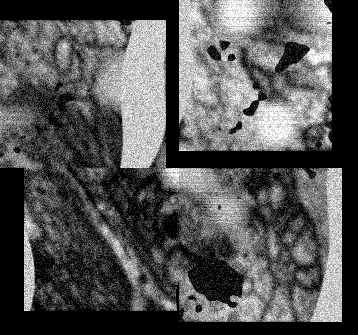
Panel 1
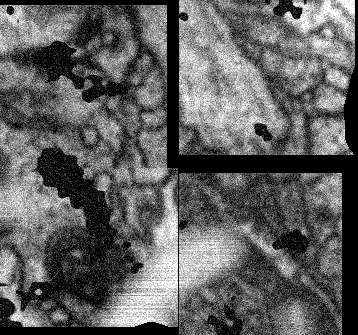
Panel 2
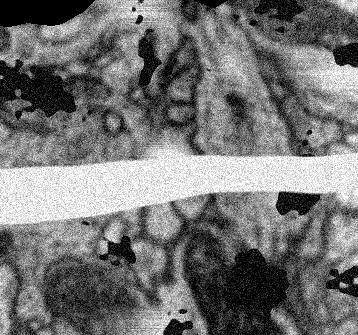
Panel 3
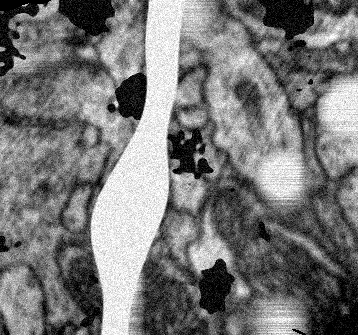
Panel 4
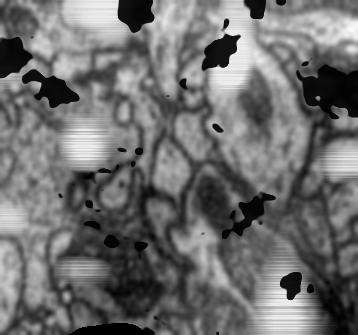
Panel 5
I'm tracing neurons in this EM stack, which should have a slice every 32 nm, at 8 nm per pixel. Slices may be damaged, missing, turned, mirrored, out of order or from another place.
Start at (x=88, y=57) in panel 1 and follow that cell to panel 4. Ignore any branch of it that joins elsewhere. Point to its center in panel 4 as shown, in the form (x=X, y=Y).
(x=181, y=230)

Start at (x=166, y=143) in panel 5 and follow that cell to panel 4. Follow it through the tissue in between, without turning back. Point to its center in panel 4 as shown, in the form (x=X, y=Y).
(x=189, y=191)

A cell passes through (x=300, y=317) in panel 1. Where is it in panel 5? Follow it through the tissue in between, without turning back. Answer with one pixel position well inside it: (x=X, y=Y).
(x=189, y=134)

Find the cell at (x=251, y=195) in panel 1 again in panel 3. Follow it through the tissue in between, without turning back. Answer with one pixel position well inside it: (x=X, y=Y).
(x=80, y=69)

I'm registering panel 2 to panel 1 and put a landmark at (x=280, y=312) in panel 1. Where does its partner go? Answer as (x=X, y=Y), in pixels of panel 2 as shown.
(x=129, y=155)

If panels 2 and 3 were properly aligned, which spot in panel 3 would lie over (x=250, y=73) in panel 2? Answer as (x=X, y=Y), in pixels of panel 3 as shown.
(x=271, y=114)

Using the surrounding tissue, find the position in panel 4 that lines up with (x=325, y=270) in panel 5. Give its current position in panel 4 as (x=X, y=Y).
(x=351, y=268)

